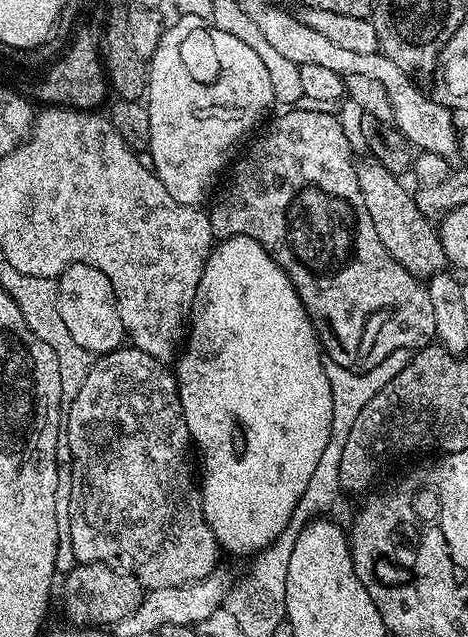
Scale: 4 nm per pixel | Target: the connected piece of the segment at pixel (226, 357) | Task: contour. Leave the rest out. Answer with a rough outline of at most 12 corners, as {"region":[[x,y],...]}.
{"region":[[259,241],[208,256],[176,388],[206,523],[255,555],[332,434],[312,320]]}

